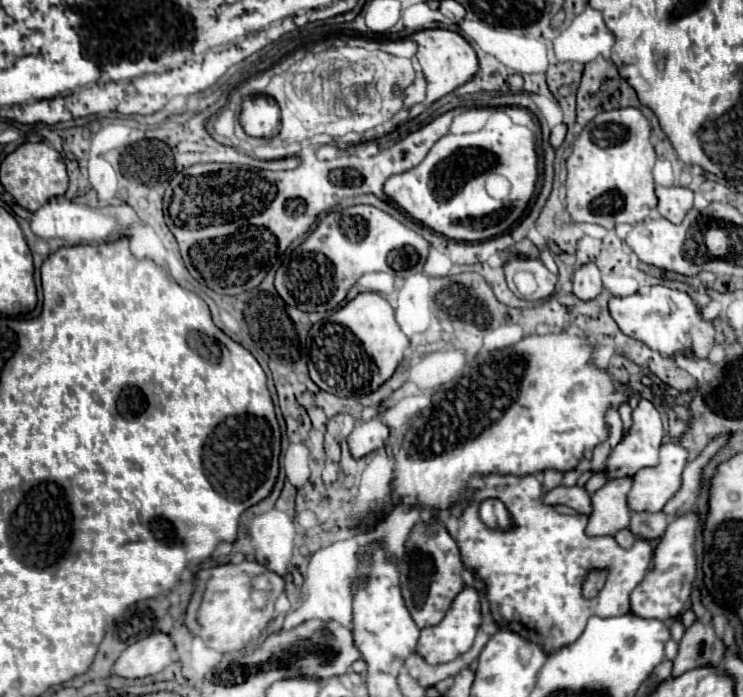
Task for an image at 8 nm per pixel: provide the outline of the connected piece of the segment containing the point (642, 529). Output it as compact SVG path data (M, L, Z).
M632 512L630 520L630 530L640 538L646 540L656 540L666 532L668 526L668 516L664 512Z

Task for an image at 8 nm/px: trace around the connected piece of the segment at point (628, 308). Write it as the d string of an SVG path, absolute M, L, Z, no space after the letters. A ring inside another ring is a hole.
M652 286L648 294L632 294L624 298L610 298L610 314L620 326L620 330L636 340L648 344L652 350L668 356L678 358L684 354L694 354L690 346L692 342L692 328L694 328L694 310L700 306L682 290L674 290L668 286Z

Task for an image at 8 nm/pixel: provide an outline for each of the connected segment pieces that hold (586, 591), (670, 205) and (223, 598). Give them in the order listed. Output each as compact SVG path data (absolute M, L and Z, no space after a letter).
M590 570L586 574L584 584L582 584L582 596L584 598L594 598L602 590L602 586L606 582L606 576L608 576L608 570Z
M656 186L656 198L658 198L658 212L662 218L670 220L672 224L680 224L686 216L686 212L692 208L694 194L690 188L680 186Z
M244 560L240 564L222 564L212 568L204 598L198 610L204 642L218 652L236 652L268 626L274 616L274 602L284 590L284 578L264 564Z

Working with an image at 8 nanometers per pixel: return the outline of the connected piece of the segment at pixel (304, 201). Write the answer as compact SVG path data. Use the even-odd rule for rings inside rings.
M450 110L434 118L420 130L370 158L342 156L320 162L310 148L304 148L300 166L286 172L250 170L244 166L234 168L234 164L194 164L178 172L170 182L172 198L164 208L166 226L180 246L184 264L188 256L210 290L218 294L248 292L262 282L274 256L282 254L290 242L306 234L318 214L336 206L334 196L376 194L382 198L382 184L394 174L416 168L434 142L448 132L448 126L458 112L460 110Z

